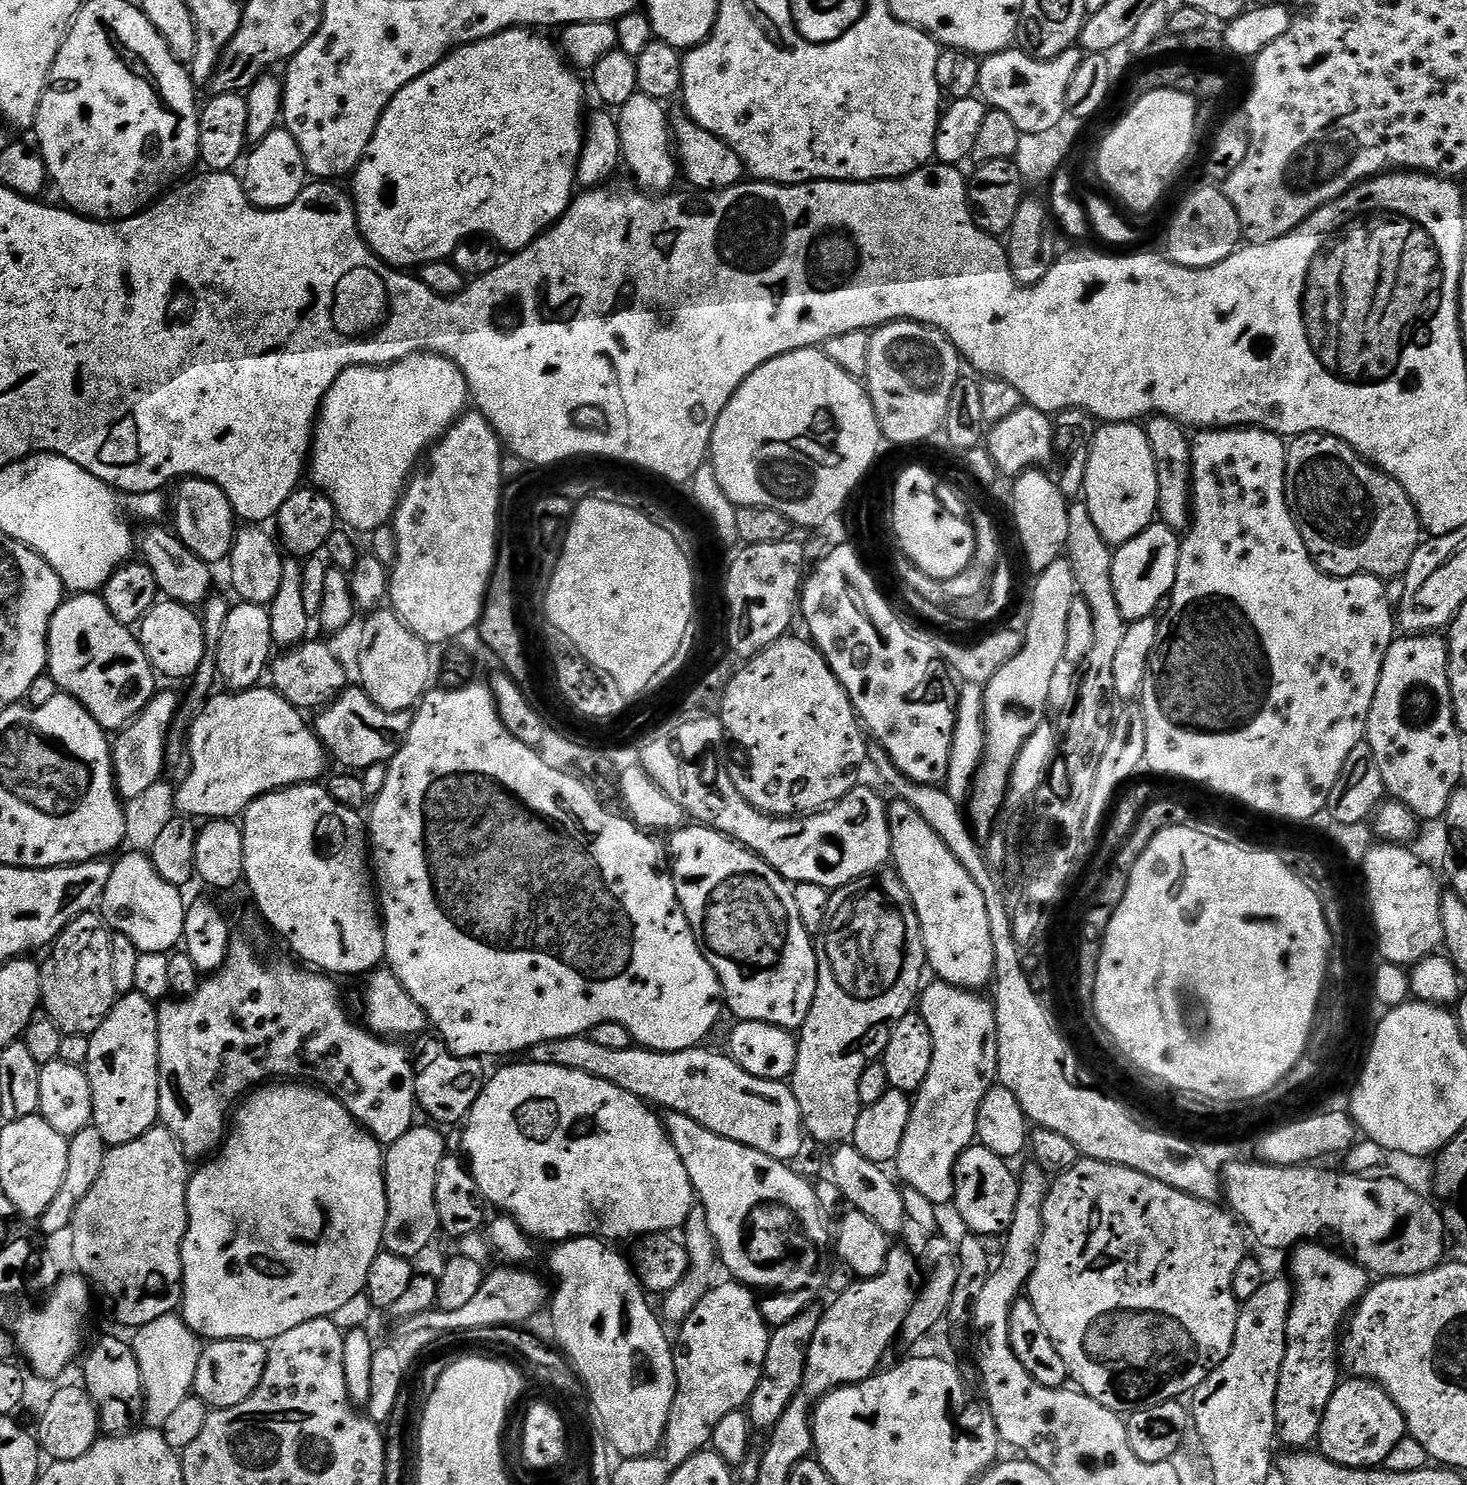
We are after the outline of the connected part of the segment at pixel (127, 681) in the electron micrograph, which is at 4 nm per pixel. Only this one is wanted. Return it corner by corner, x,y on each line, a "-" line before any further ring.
91,592
72,594
58,606
48,626
47,675
54,678
57,689
65,696
72,696
105,730
119,730
132,723
158,691
157,673
146,658
139,639
127,624
118,622
106,610
103,595

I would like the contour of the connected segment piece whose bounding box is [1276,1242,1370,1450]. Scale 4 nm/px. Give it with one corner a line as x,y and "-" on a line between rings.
1305,1242
1291,1253
1294,1295
1286,1326
1286,1358
1276,1391
1276,1434
1279,1443
1289,1444
1292,1450
1307,1449
1319,1437
1326,1406
1342,1376
1338,1363
1342,1329
1370,1287
1369,1273
1359,1264
1322,1245

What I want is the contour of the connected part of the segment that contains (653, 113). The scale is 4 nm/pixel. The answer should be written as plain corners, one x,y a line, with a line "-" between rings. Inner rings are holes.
637,95
618,109
620,151
623,163
628,164
635,183
652,194
664,194
678,180
678,157
674,151
674,133
670,127
665,105
649,96
-
640,183
640,184
639,184

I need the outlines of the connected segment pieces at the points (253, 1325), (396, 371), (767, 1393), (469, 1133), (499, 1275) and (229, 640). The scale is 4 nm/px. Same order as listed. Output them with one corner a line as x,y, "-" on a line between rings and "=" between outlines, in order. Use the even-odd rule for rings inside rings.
272,1082
267,1086
257,1087
235,1109
230,1124
231,1127
227,1129
222,1141
222,1147
211,1159
204,1162
209,1164
204,1164
197,1172
195,1169
191,1173
188,1182
188,1229
182,1242
184,1267
182,1315
190,1330
194,1330
197,1336
208,1342
213,1340
271,1342
286,1334
286,1330
302,1326
302,1322
335,1317
337,1315
335,1312
342,1311
363,1288
365,1291
369,1287
371,1266
381,1255
384,1227
388,1217
388,1199
384,1185
385,1149
348,1113
342,1102
333,1098
331,1092
320,1086
309,1086
304,1082
=
415,352
396,364
359,364
356,368
346,369
338,374
334,386
330,386
326,398
320,403
320,415
316,417
316,427
312,433
311,483
327,494
336,507
337,517
343,523
345,520
349,529
372,532
377,528
372,536
370,552
385,566
395,561
396,535
391,525
383,524
393,519
400,497
429,447
458,419
456,400
468,399
466,378
452,360
433,352
=
809,1306
790,1318
790,1322
775,1325
771,1329
763,1372
746,1405
748,1421
757,1433
767,1433
775,1426
778,1418
786,1414
786,1406
790,1406
790,1402
798,1394
806,1370
806,1358
810,1354
810,1342
814,1342
821,1315
819,1307
816,1309
816,1306
=
525,1062
525,1064
512,1064
509,1068
500,1068
492,1077
487,1077
486,1083
483,1085
481,1092
478,1094
476,1101
474,1101
472,1108
469,1110
464,1128
464,1152
466,1157
467,1167
470,1169
474,1182
478,1182
478,1190
481,1197
485,1201
488,1200
494,1207
503,1215
511,1216
516,1221
518,1227
523,1232
527,1232
529,1237
540,1240
552,1240
551,1242
563,1242
565,1240
575,1240
577,1236
594,1236
605,1242
616,1242
612,1240
632,1240
643,1238
646,1236
654,1236
657,1234
672,1234
677,1230
675,1228
683,1229
688,1223
688,1216
692,1213
694,1207
694,1193
692,1190
692,1183
690,1182
690,1174
686,1174
686,1166
682,1166
682,1158
678,1158
678,1150
674,1150
674,1146
668,1137
668,1131
664,1129
664,1121
661,1117
645,1101
638,1099
634,1094
630,1094
626,1090
618,1090
618,1086
614,1086
610,1082
602,1082
602,1078
594,1078
590,1074
582,1074
578,1070
566,1070
562,1066
546,1066
545,1064
534,1064
=
500,1266
504,1268
496,1268
485,1275
481,1283
481,1288
466,1306
459,1307
458,1310
450,1310
443,1312
441,1310
433,1310
424,1312
420,1316
413,1316
410,1324
413,1329
424,1329
432,1331
435,1334
441,1332
464,1332
471,1333
473,1328
506,1328
509,1326
527,1325
527,1320
532,1320
540,1311
545,1311
546,1305
550,1300
550,1288
544,1285
544,1280
536,1272
527,1272
529,1269
524,1266
=
243,602
229,607
226,626
222,626
222,638
214,645
214,659
219,679
224,680
225,689
244,692
257,687
265,679
266,669
274,656
274,645
270,634
270,614
263,604

